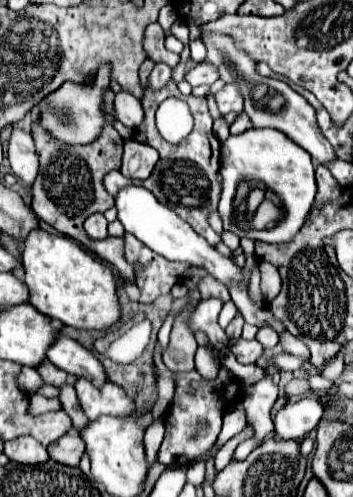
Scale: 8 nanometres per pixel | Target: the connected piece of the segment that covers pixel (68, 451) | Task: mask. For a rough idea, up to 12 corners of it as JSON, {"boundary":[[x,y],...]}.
{"boundary":[[74,427],[50,443],[50,459],[76,467],[83,454],[82,437]]}

